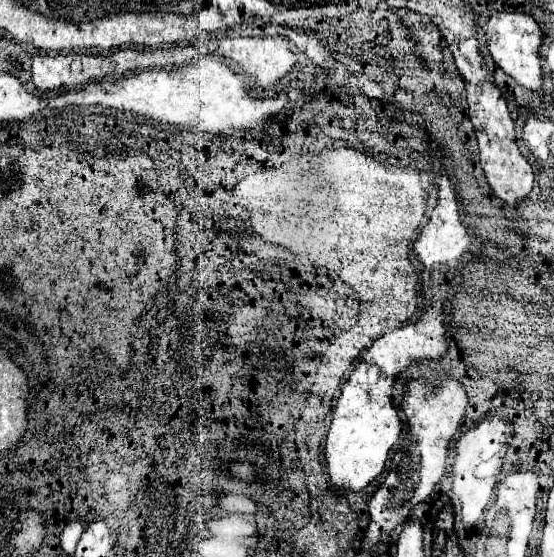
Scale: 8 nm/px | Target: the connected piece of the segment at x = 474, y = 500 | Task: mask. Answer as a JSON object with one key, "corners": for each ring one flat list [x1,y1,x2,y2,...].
{"corners":[[489,417,489,419,485,419,485,429,481,429,481,435,465,437,465,451,455,451,453,467,455,467,455,473,463,481,453,481,451,493,461,503,461,519,465,523,465,527,473,527,479,521,483,509,487,507,489,497,495,489,495,483,499,481,503,457,507,453,507,447,511,443,513,435,515,435,515,431,513,431,513,423,509,419]]}

